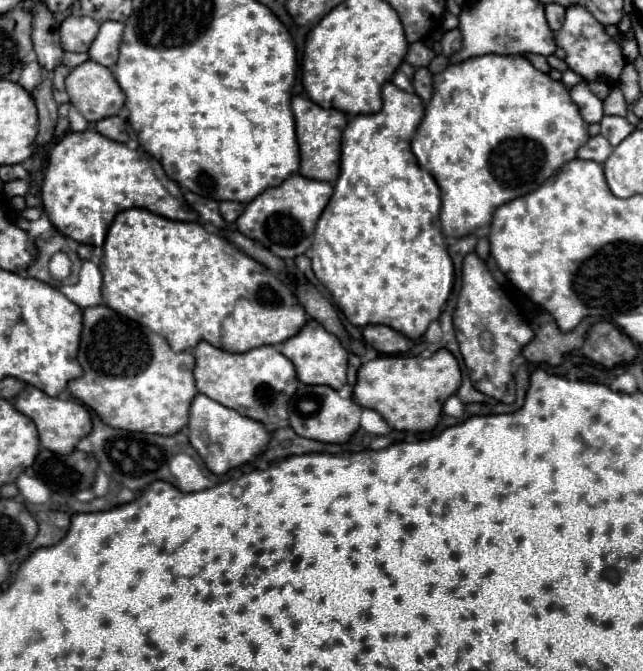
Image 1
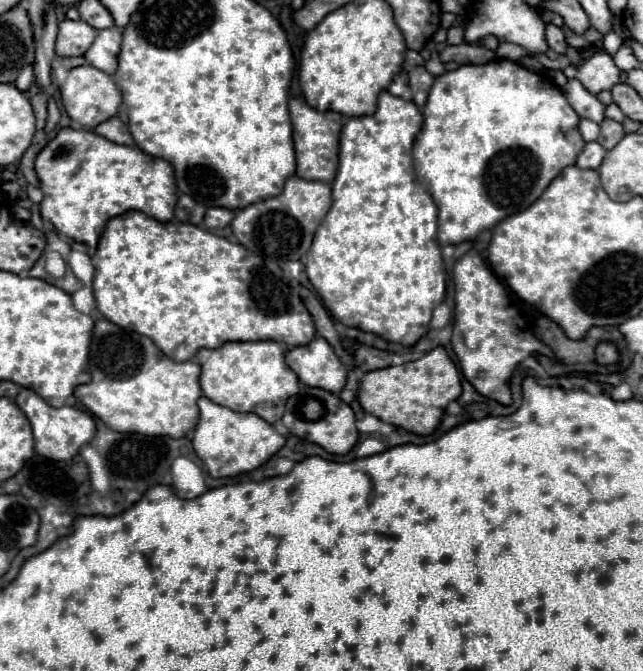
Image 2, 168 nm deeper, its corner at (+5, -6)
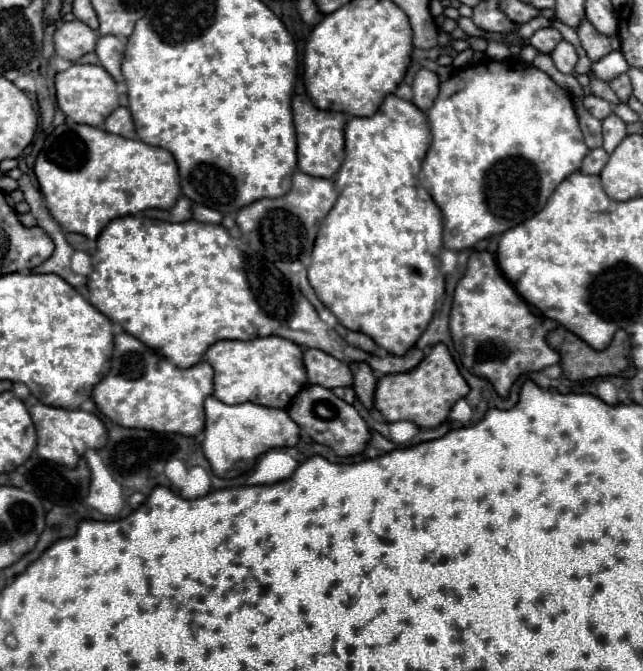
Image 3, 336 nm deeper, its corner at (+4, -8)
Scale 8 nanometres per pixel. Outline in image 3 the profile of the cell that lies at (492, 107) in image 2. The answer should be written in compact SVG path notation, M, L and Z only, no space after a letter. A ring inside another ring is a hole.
M486 60L460 70L442 84L426 116L432 144L422 162L420 180L444 214L444 248L456 252L538 214L554 188L576 172L590 152L582 140L570 94L542 70L516 60Z

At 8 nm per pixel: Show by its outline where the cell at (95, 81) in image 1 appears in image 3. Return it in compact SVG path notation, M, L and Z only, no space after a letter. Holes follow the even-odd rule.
M72 64L68 70L56 74L56 100L58 100L58 108L74 122L86 122L88 126L102 126L104 120L120 106L118 104L118 90L116 90L116 82L112 80L112 76L98 64Z

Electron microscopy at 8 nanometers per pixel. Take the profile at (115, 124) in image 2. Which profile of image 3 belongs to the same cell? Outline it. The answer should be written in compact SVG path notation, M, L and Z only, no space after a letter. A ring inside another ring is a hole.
M116 108L104 122L104 130L110 130L110 134L122 134L122 138L136 138L134 122L128 112L128 108Z

